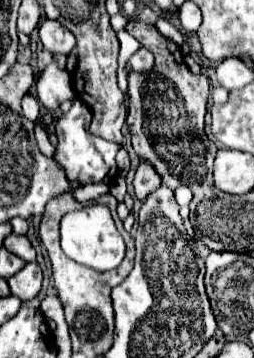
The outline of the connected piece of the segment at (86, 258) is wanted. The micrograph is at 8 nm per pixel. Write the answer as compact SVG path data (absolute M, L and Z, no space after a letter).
M104 205L84 207L80 211L72 211L72 213L64 215L62 225L60 225L60 233L62 233L64 253L70 259L74 259L76 263L92 267L96 271L106 272L117 268L125 256L123 238L114 227L114 221L112 221L108 207L104 207Z

